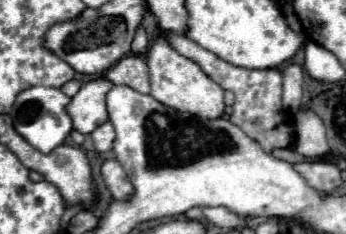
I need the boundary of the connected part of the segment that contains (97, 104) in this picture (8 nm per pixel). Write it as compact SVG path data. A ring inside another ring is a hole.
M106 78L86 82L80 92L70 100L68 112L74 122L74 130L82 134L94 132L100 124L108 120L106 116L106 94L114 84Z

